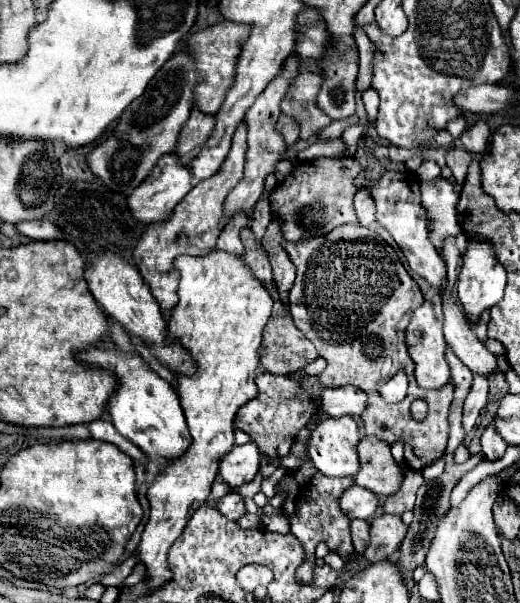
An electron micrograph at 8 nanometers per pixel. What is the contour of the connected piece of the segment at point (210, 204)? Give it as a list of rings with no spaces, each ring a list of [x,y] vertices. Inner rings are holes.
[[[243,121],[235,131],[232,139],[231,149],[226,157],[226,161],[222,163],[222,167],[208,179],[196,183],[190,193],[176,205],[170,221],[166,223],[154,223],[150,225],[144,235],[140,237],[140,241],[134,247],[134,261],[138,271],[142,273],[142,277],[148,281],[152,295],[156,297],[162,313],[170,313],[172,307],[176,305],[176,279],[174,279],[174,259],[178,255],[194,255],[194,257],[204,257],[208,255],[214,245],[216,239],[220,235],[220,219],[222,219],[222,203],[228,195],[228,191],[234,187],[234,183],[238,183],[242,179],[242,171],[245,165],[245,153],[248,149],[247,129],[245,121]]]

